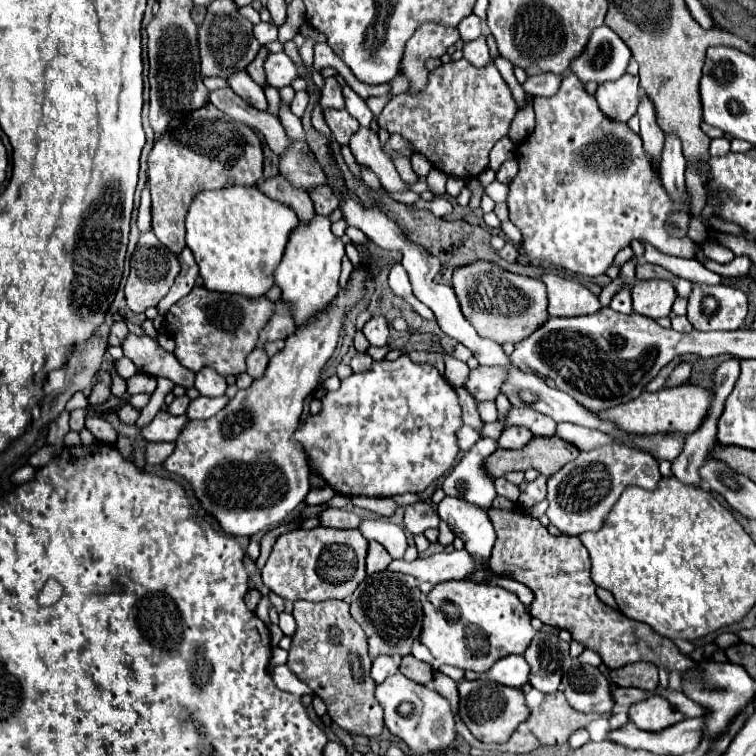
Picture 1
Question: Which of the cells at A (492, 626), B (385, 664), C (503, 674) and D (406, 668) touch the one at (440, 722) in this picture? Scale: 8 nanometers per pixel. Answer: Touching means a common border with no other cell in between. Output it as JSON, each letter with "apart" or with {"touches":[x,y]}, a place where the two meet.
{"A":"apart","B":{"touches":[388,676]},"C":"apart","D":{"touches":[413,680]}}

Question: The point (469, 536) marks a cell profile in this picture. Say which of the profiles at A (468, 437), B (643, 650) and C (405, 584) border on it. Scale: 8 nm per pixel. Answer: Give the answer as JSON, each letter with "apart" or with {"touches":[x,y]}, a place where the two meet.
{"A":"apart","B":{"touches":[495,535]},"C":"apart"}

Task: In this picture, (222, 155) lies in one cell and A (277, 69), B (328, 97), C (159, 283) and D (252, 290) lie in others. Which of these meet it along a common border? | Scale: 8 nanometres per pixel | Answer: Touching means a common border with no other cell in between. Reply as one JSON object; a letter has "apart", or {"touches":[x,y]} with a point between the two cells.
{"A":"apart","B":"apart","C":{"touches":[164,243]},"D":{"touches":[208,189]}}

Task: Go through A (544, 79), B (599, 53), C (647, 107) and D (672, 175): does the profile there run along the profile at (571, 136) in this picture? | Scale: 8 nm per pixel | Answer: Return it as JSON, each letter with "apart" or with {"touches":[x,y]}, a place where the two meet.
{"A":{"touches":[554,93]},"B":{"touches":[577,76]},"C":{"touches":[646,151]},"D":{"touches":[667,188]}}

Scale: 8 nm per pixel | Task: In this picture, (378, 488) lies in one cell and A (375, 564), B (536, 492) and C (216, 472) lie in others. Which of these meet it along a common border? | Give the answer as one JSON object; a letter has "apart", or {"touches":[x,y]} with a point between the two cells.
{"A":"apart","B":"apart","C":{"touches":[302,446]}}

